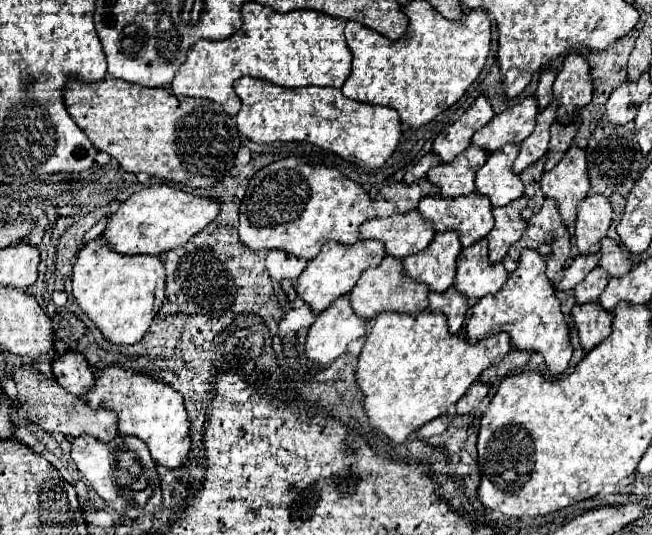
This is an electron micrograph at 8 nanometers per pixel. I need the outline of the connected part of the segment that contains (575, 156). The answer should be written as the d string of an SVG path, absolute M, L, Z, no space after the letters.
M573 144L553 170L543 172L541 188L547 198L557 200L563 222L573 224L577 204L589 194L587 152Z

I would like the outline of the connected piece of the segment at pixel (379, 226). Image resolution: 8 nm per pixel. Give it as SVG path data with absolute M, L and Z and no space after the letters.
M417 210L393 214L389 218L365 220L359 232L361 238L375 238L385 242L387 254L395 258L405 258L409 254L425 250L435 236L433 224L429 224L429 220L423 220L423 216Z

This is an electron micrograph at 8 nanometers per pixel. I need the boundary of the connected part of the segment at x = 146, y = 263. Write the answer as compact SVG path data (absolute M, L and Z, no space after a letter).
M103 236L81 246L73 266L73 296L81 310L113 344L135 344L149 330L165 298L163 256L125 256L115 252Z

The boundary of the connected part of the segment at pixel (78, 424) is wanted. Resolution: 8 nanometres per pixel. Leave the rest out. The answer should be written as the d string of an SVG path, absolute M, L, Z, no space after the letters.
M19 366L11 370L11 378L17 386L17 404L25 410L29 420L43 430L61 432L67 438L89 434L107 442L117 436L117 414L113 410L91 410L83 398L65 392L65 388L61 388L53 376L45 376L33 366Z

